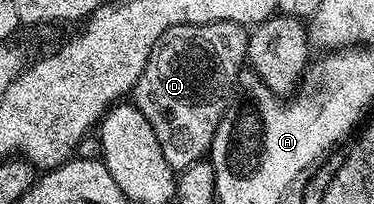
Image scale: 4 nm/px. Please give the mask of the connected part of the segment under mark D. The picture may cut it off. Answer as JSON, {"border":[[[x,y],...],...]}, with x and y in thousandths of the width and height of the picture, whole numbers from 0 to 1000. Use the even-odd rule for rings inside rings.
{"border":[[[567,103],[540,123],[457,132],[404,250],[393,328],[382,328],[382,368],[372,368],[366,422],[356,431],[350,495],[372,544],[382,544],[393,603],[404,603],[414,681],[425,681],[425,721],[436,721],[436,779],[447,779],[465,838],[497,828],[511,794],[540,784],[556,755],[575,623],[602,554],[636,373],[658,314],[663,201],[658,127],[615,103]]]}

